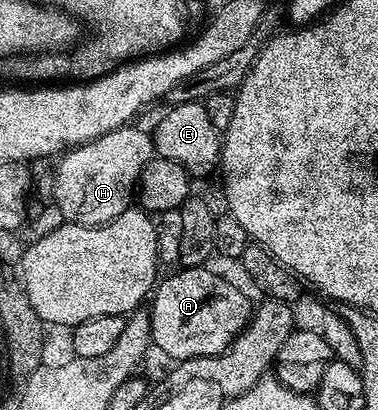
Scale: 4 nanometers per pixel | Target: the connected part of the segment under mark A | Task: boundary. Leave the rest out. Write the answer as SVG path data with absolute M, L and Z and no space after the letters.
M201 266L199 268L185 268L181 267L180 272L176 272L173 276L168 276L159 281L157 283L154 291L150 296L150 305L152 304L152 308L150 307L150 315L152 318L152 342L155 348L155 351L165 352L166 355L172 359L172 362L179 362L181 360L189 360L190 358L194 358L195 356L218 356L220 353L224 352L229 346L234 342L234 338L238 335L239 332L244 331L244 327L247 326L248 321L251 320L252 314L254 311L253 301L248 301L248 296L243 292L242 289L239 288L236 284L231 284L228 280L223 280L222 277L219 276L216 272L211 272L208 269L208 266Z

